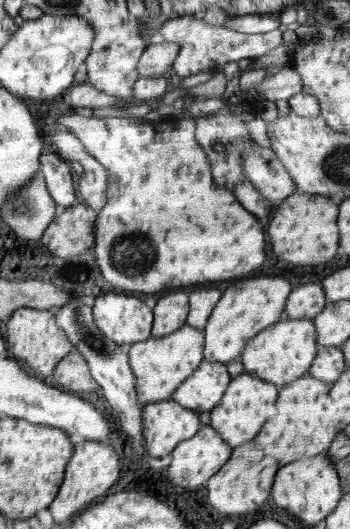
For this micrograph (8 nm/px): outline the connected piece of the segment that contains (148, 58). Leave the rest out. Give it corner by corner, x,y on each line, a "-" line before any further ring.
174,41
147,45
137,64
138,75
140,77
152,77
167,73
171,69
179,50
180,45

